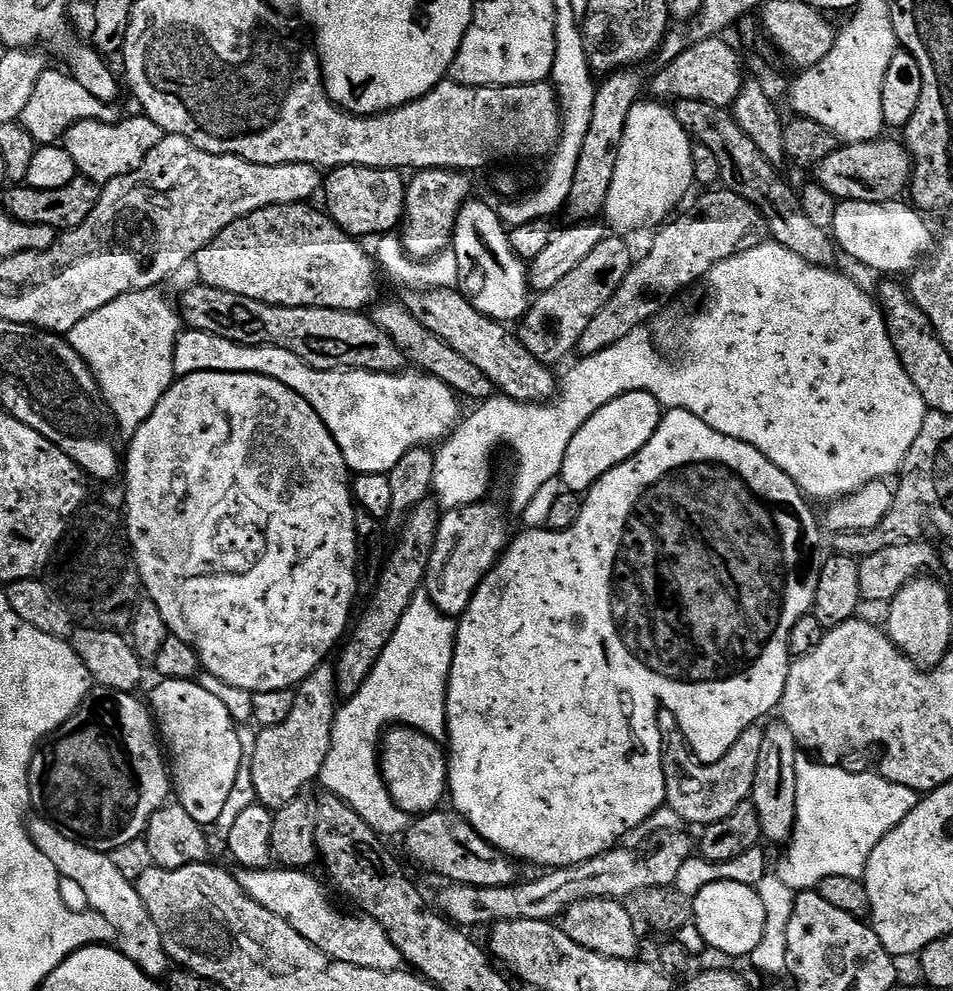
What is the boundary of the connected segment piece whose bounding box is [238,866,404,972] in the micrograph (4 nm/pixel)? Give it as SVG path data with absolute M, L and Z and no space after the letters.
M269 866L256 871L241 871L238 879L242 890L248 892L260 906L266 906L270 914L278 914L278 918L288 920L290 926L306 938L322 954L334 958L338 962L350 962L354 966L366 966L366 970L382 970L383 972L401 971L404 955L390 942L388 932L373 916L355 914L347 916L332 905L324 888L311 876L311 871L297 870L281 866Z

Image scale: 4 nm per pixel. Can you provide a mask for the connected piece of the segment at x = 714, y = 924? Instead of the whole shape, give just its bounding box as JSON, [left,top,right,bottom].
[692,882,766,957]

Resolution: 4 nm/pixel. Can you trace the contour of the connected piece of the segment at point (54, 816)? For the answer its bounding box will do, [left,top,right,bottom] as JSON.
[28,687,170,854]

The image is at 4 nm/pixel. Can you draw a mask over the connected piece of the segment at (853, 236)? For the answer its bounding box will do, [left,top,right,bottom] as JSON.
[830,200,934,274]

